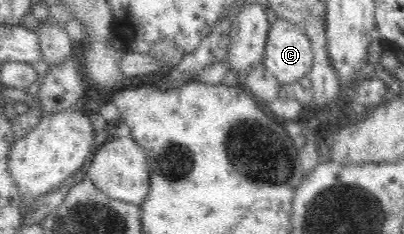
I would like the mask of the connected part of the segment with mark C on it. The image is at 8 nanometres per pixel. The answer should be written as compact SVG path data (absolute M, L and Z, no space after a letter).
M279 18L271 21L261 61L281 84L306 76L312 60L310 39L302 28Z

